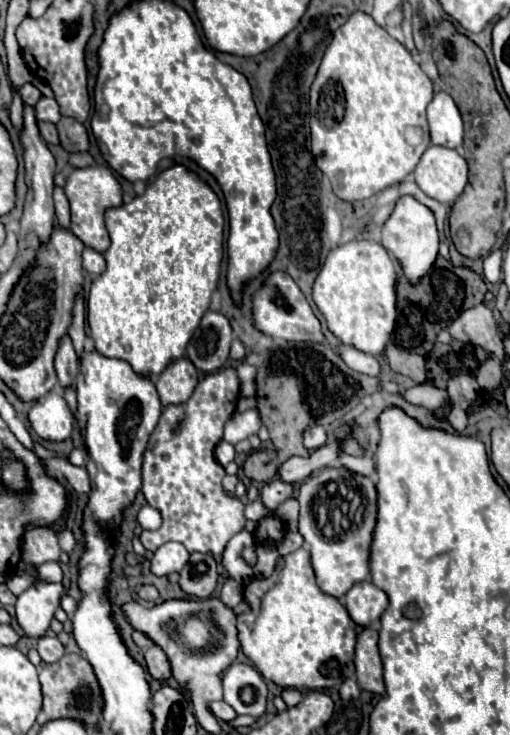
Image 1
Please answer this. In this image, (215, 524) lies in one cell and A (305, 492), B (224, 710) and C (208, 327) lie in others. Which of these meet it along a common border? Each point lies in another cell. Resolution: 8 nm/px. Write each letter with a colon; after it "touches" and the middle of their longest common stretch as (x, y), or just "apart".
A: apart
B: apart
C: touches (215, 371)

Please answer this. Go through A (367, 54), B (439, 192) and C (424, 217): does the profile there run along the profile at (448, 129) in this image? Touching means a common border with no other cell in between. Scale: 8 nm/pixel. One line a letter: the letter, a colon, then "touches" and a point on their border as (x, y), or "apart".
A: touches (426, 117)
B: touches (445, 146)
C: apart

